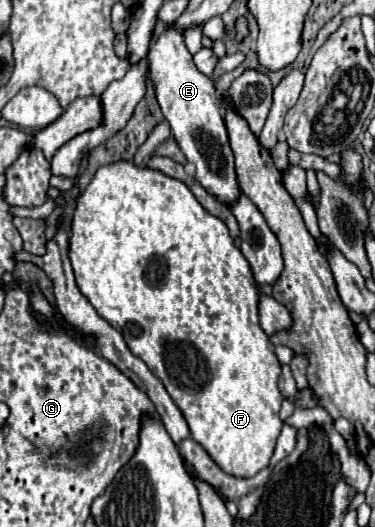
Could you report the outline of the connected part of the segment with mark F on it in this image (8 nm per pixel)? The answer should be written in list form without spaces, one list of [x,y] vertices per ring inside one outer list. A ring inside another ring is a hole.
[[[115,162],[109,166],[101,166],[95,178],[91,180],[91,184],[85,188],[85,192],[79,198],[73,224],[71,224],[69,258],[75,270],[77,286],[83,292],[83,296],[91,302],[91,306],[97,310],[101,318],[105,318],[113,328],[117,328],[117,332],[121,332],[129,350],[137,358],[141,358],[149,366],[149,370],[163,382],[169,396],[183,412],[189,424],[189,430],[191,430],[191,438],[207,450],[207,454],[215,460],[215,464],[223,472],[229,472],[231,476],[237,476],[237,478],[249,478],[249,476],[255,476],[261,468],[267,468],[273,456],[273,450],[275,450],[275,442],[281,434],[281,426],[283,426],[279,418],[283,398],[277,388],[281,366],[273,352],[269,336],[259,326],[259,312],[257,312],[259,290],[257,290],[251,266],[245,260],[245,256],[239,252],[239,248],[233,244],[233,238],[229,236],[225,222],[205,212],[205,208],[201,208],[197,198],[189,192],[189,188],[181,184],[179,180],[173,180],[165,176],[163,172],[157,172],[151,168],[135,166],[133,162]]]

